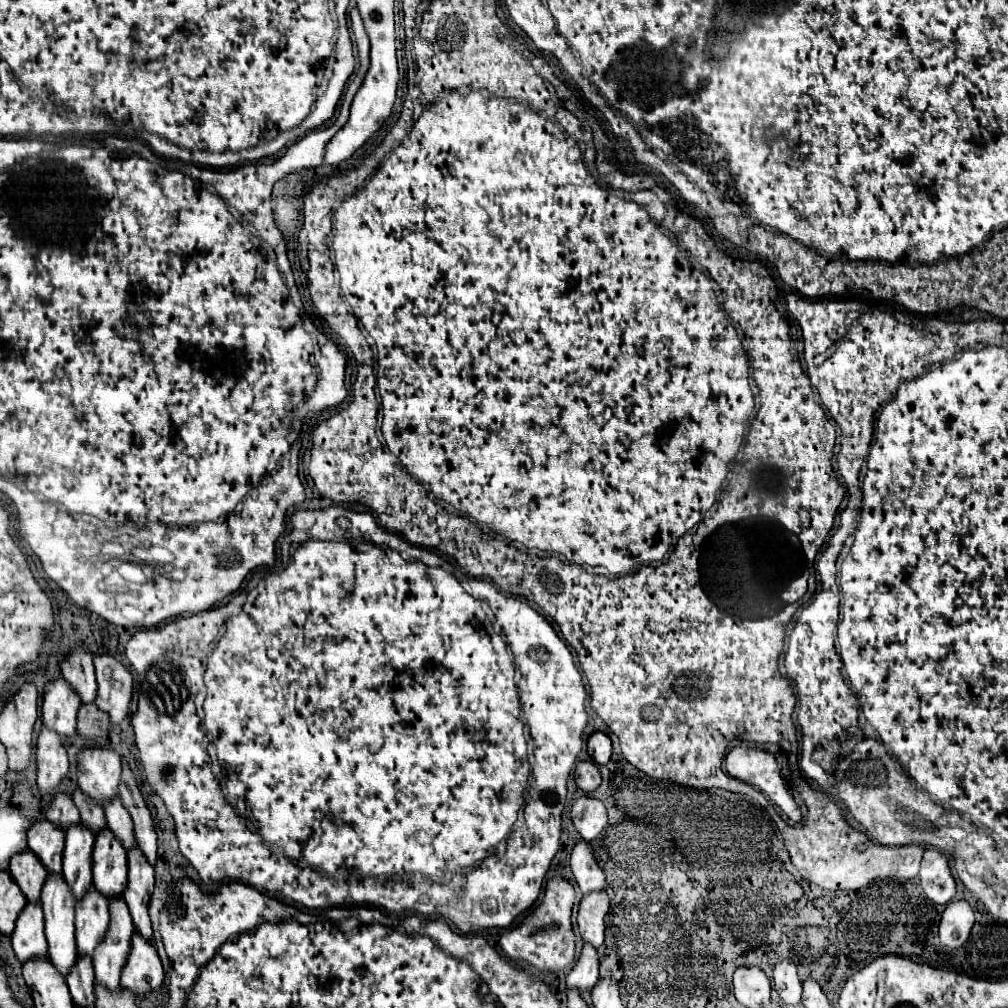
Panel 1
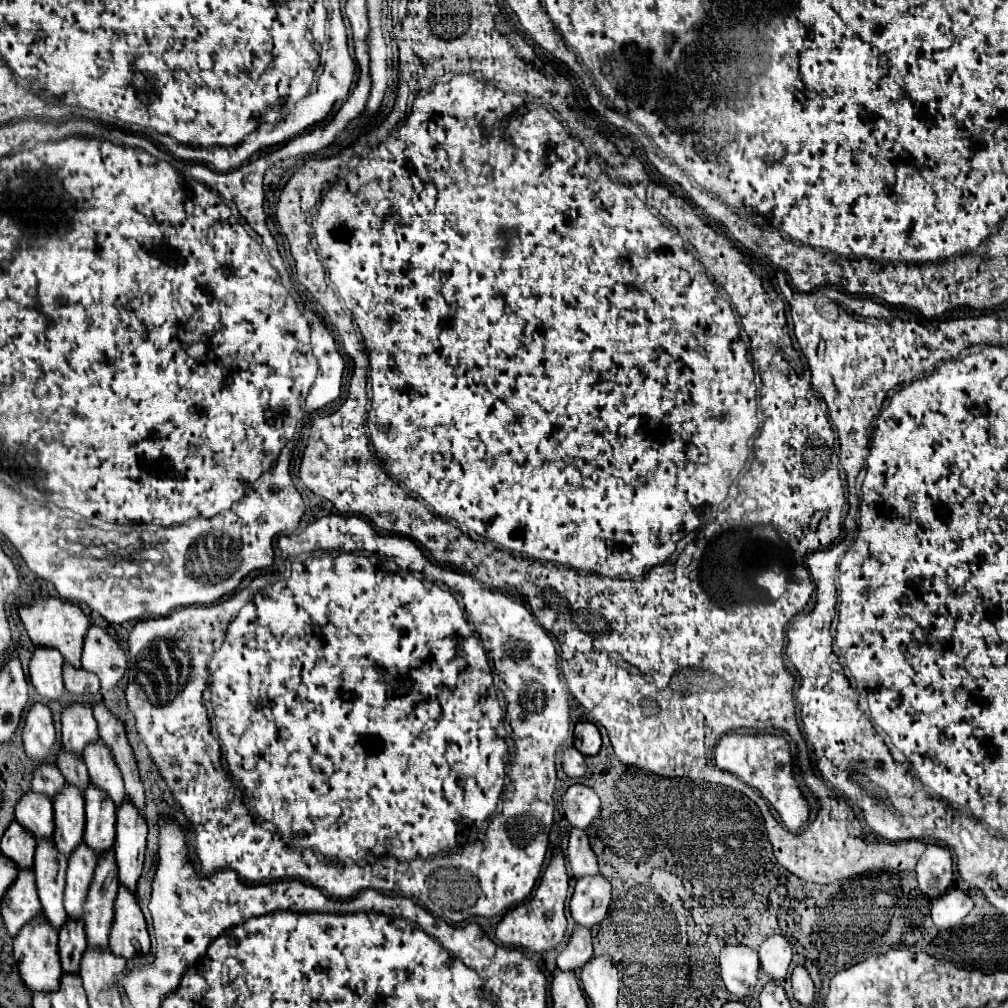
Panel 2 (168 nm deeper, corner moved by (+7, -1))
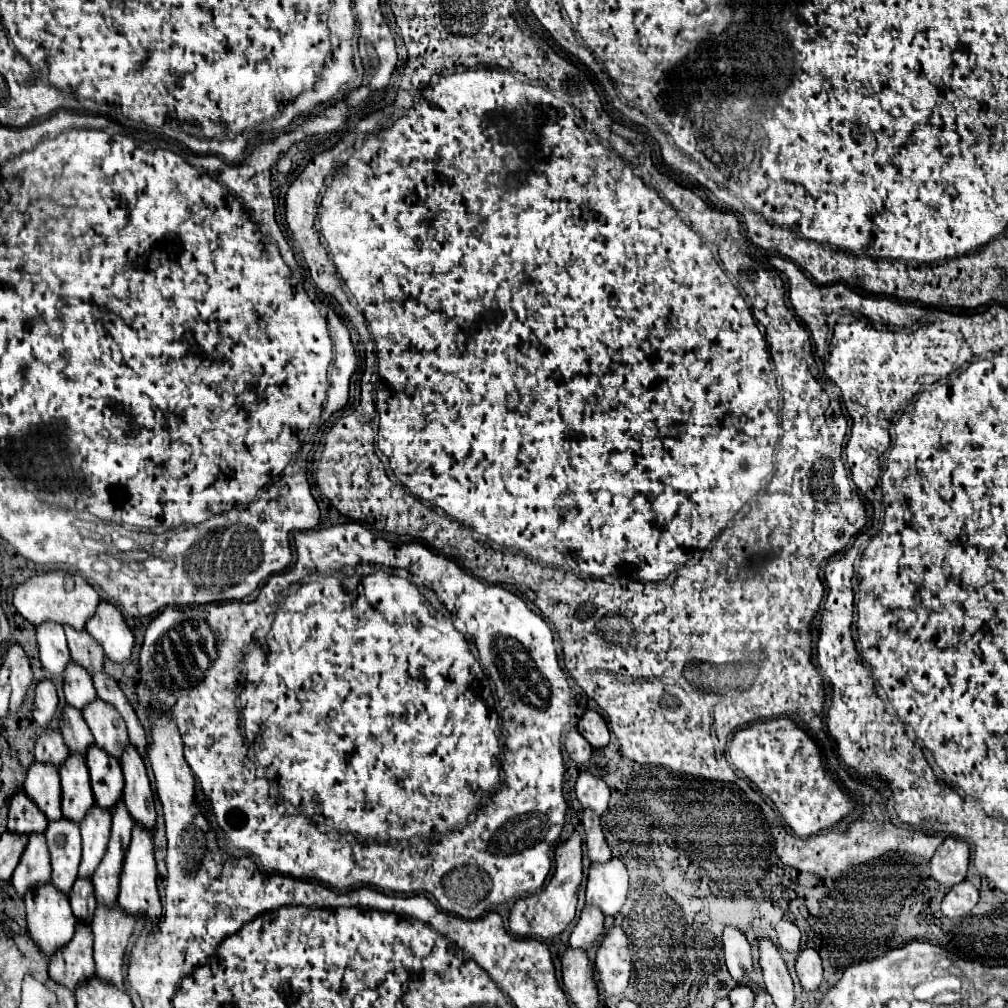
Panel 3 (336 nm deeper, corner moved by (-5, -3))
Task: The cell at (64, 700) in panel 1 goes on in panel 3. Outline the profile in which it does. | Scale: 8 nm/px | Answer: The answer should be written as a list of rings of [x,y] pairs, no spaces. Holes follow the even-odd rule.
[[[42,623],[40,627],[36,627],[36,641],[44,669],[62,675],[70,661],[64,629],[58,623]]]

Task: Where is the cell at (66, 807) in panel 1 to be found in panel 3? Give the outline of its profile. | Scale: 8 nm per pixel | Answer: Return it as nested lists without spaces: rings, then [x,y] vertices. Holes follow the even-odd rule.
[[[48,727],[48,731],[40,733],[34,743],[34,755],[38,761],[50,761],[58,767],[68,757],[68,747],[64,747],[60,731]]]

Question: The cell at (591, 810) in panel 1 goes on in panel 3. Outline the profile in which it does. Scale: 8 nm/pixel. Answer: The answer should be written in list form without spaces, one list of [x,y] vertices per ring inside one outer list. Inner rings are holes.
[[[582,771],[578,781],[576,781],[576,795],[582,807],[594,809],[598,815],[602,815],[608,809],[608,799],[610,799],[610,789],[608,785],[592,775],[590,771]]]

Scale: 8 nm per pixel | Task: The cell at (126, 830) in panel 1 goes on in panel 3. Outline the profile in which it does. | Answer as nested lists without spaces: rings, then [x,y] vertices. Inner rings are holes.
[[[100,697],[88,703],[82,713],[96,743],[112,757],[120,759],[124,747],[128,745],[128,733],[124,727],[124,719],[120,719],[120,713],[110,703],[100,701]]]

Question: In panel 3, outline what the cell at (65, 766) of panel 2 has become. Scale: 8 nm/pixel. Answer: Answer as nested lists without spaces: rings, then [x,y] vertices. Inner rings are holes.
[[[66,705],[62,711],[60,731],[70,751],[80,751],[86,755],[88,745],[92,743],[92,733],[88,731],[88,725],[84,723],[84,717],[80,711]]]

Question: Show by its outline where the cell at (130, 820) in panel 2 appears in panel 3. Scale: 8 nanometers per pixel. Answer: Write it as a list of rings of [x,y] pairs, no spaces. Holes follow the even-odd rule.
[[[132,743],[124,749],[124,759],[120,761],[124,771],[124,803],[132,815],[132,819],[152,829],[156,823],[156,811],[154,811],[154,795],[150,789],[150,779],[146,775],[144,759],[140,759],[140,753]]]

